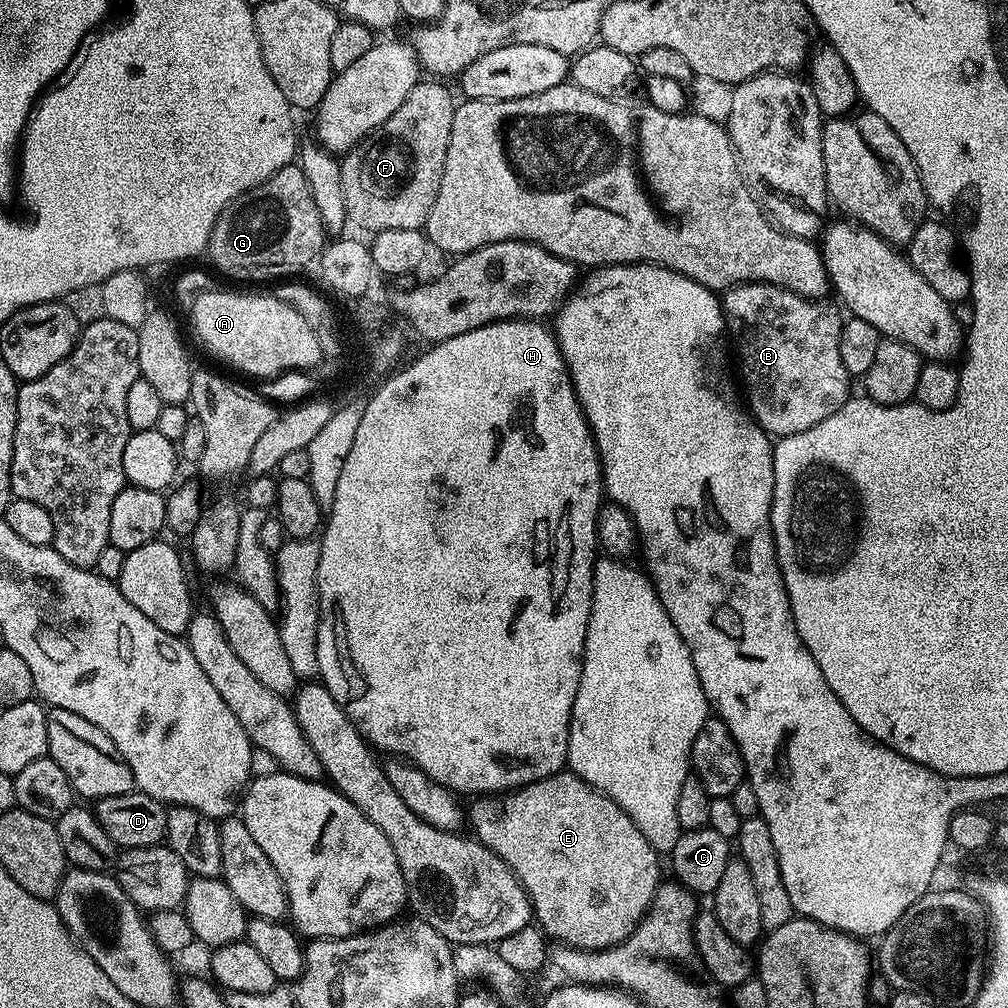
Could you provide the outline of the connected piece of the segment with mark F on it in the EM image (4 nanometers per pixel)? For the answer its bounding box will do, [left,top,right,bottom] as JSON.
[340,78,456,234]

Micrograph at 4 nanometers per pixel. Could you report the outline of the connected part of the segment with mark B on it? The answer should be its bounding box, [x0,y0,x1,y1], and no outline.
[723,284,850,437]

